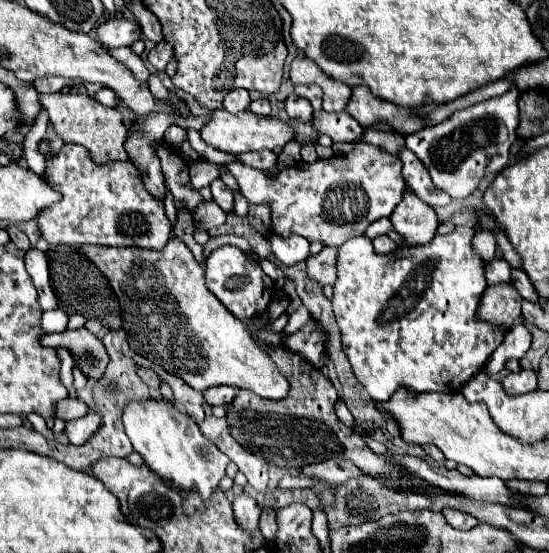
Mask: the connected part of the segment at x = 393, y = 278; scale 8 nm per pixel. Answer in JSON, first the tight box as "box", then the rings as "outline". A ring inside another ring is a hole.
{"box":[333,226,507,402],"outline":[[[457,226],[451,234],[437,234],[431,244],[417,248],[397,248],[391,254],[375,254],[365,236],[355,236],[339,246],[337,282],[333,310],[341,330],[343,350],[353,366],[357,380],[375,402],[387,402],[399,388],[411,394],[447,392],[455,394],[461,386],[483,370],[485,360],[503,342],[507,326],[491,326],[477,318],[477,308],[487,288],[485,260],[473,250],[475,228]]]}

